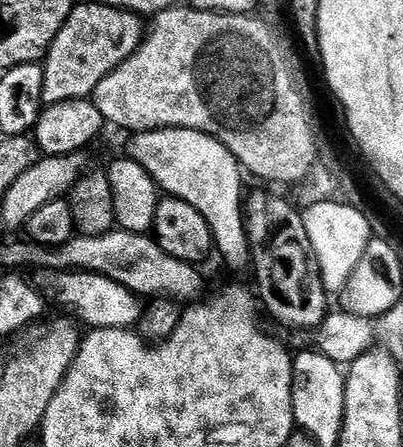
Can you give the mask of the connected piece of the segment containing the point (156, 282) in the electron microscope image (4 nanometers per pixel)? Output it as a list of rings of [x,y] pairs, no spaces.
[[[115,229],[103,236],[78,234],[62,244],[67,271],[98,273],[119,282],[138,296],[157,297],[161,294],[180,301],[194,302],[205,289],[205,281],[194,264],[169,255],[158,241],[144,233]]]

